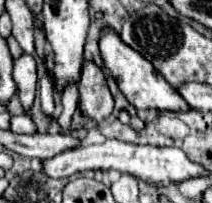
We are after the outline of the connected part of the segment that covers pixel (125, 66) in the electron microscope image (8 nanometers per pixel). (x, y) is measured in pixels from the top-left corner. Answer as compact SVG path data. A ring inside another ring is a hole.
M109 29L101 33L99 49L101 49L103 65L107 67L109 75L117 81L121 93L127 97L131 105L135 105L137 109L159 109L159 111L187 111L189 109L189 105L181 99L181 95L173 91L173 87L165 81L165 77L159 71L155 71L155 67L145 57L141 57L141 53L125 45L117 31Z

